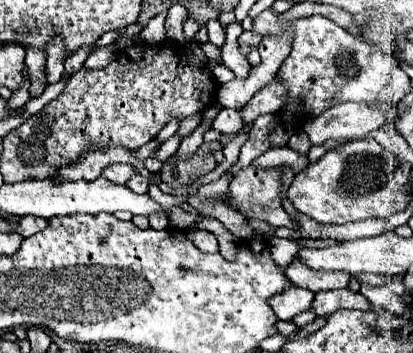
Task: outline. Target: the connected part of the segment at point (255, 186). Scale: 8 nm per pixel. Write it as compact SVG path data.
M245 167L233 175L229 185L231 205L249 219L267 221L273 227L293 227L291 217L279 203L281 171Z

